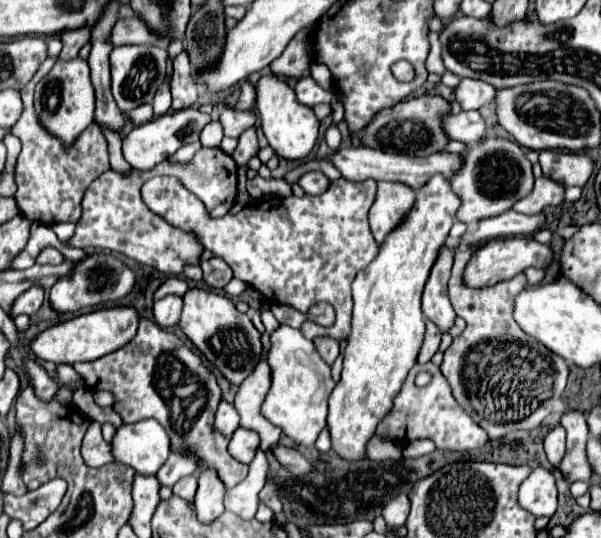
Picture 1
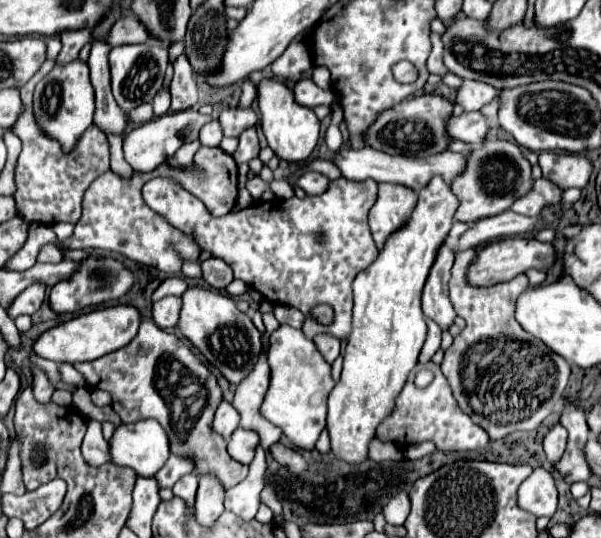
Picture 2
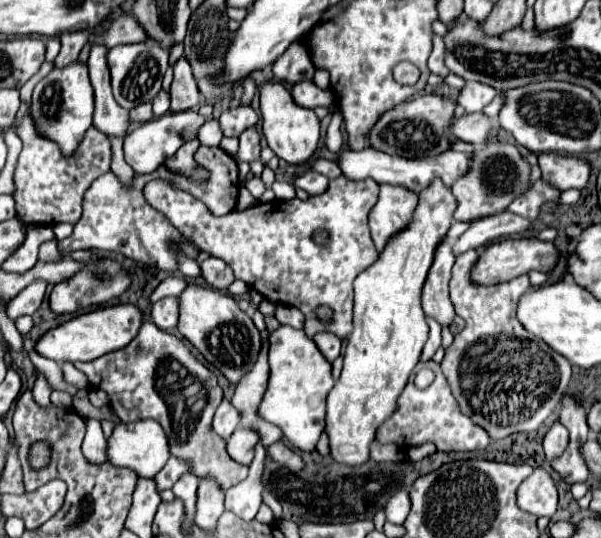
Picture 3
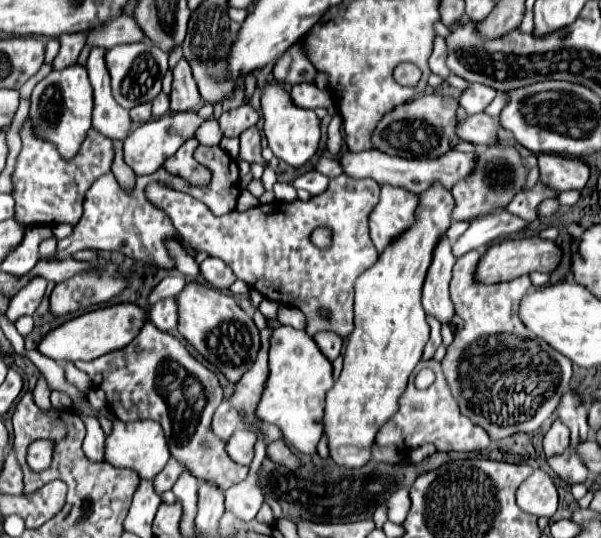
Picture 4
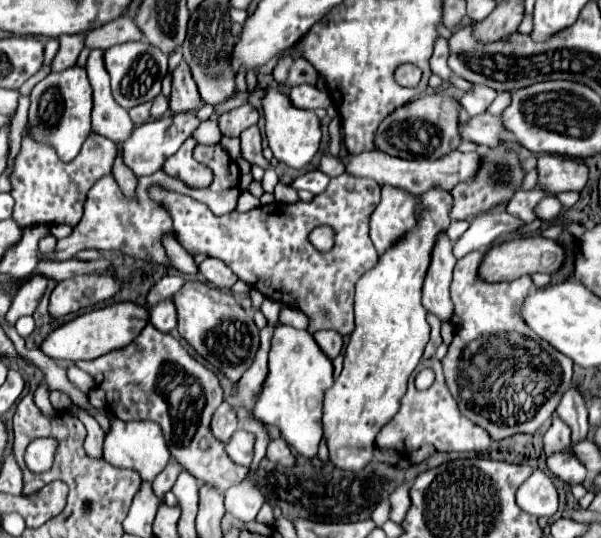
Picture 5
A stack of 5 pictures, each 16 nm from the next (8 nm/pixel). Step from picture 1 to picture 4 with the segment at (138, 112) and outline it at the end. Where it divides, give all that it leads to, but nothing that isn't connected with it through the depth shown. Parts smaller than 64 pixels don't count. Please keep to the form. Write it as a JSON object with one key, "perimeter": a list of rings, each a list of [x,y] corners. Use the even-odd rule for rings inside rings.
{"perimeter":[[[140,104],[140,106],[132,108],[132,110],[130,110],[130,118],[132,122],[139,124],[148,122],[152,118],[152,114],[150,114],[150,104]]]}

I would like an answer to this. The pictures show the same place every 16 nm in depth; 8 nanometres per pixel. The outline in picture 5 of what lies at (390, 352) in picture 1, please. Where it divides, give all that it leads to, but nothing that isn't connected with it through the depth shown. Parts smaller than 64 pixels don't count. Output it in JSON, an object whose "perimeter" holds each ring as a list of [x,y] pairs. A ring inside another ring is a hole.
{"perimeter":[[[430,188],[420,194],[420,212],[414,228],[408,236],[404,234],[396,240],[388,252],[378,258],[376,268],[364,272],[356,282],[356,328],[344,352],[342,374],[328,394],[324,394],[322,426],[330,460],[338,468],[360,470],[372,460],[374,438],[384,422],[394,416],[396,408],[400,408],[400,396],[404,396],[406,382],[422,360],[424,346],[430,338],[430,326],[420,302],[422,282],[430,266],[436,238],[450,226],[452,202],[452,194],[442,188]]]}

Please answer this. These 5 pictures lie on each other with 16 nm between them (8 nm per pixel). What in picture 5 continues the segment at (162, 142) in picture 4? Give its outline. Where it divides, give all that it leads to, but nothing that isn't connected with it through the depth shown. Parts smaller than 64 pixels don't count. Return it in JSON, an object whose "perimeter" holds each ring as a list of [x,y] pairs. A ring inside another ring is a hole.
{"perimeter":[[[180,112],[180,114],[166,114],[158,120],[146,122],[130,134],[130,138],[124,142],[124,164],[136,174],[136,176],[148,176],[162,168],[164,160],[170,158],[182,144],[192,136],[192,132],[198,128],[202,120],[194,112]]]}

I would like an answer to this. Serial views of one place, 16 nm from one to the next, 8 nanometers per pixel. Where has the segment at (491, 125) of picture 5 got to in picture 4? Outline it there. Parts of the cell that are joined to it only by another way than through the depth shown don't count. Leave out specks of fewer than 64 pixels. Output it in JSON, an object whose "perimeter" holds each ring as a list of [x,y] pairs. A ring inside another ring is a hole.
{"perimeter":[[[476,114],[466,116],[464,120],[456,120],[456,136],[460,136],[460,140],[472,142],[476,148],[498,142],[500,130],[502,126],[488,114]]]}

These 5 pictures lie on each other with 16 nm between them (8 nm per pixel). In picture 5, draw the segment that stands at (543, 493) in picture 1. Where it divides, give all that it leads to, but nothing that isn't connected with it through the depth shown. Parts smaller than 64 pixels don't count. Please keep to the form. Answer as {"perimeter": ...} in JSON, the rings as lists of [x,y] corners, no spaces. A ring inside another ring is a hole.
{"perimeter":[[[534,470],[528,480],[522,482],[522,486],[516,492],[518,506],[534,516],[554,516],[558,510],[558,492],[552,484],[550,476],[542,470]]]}

